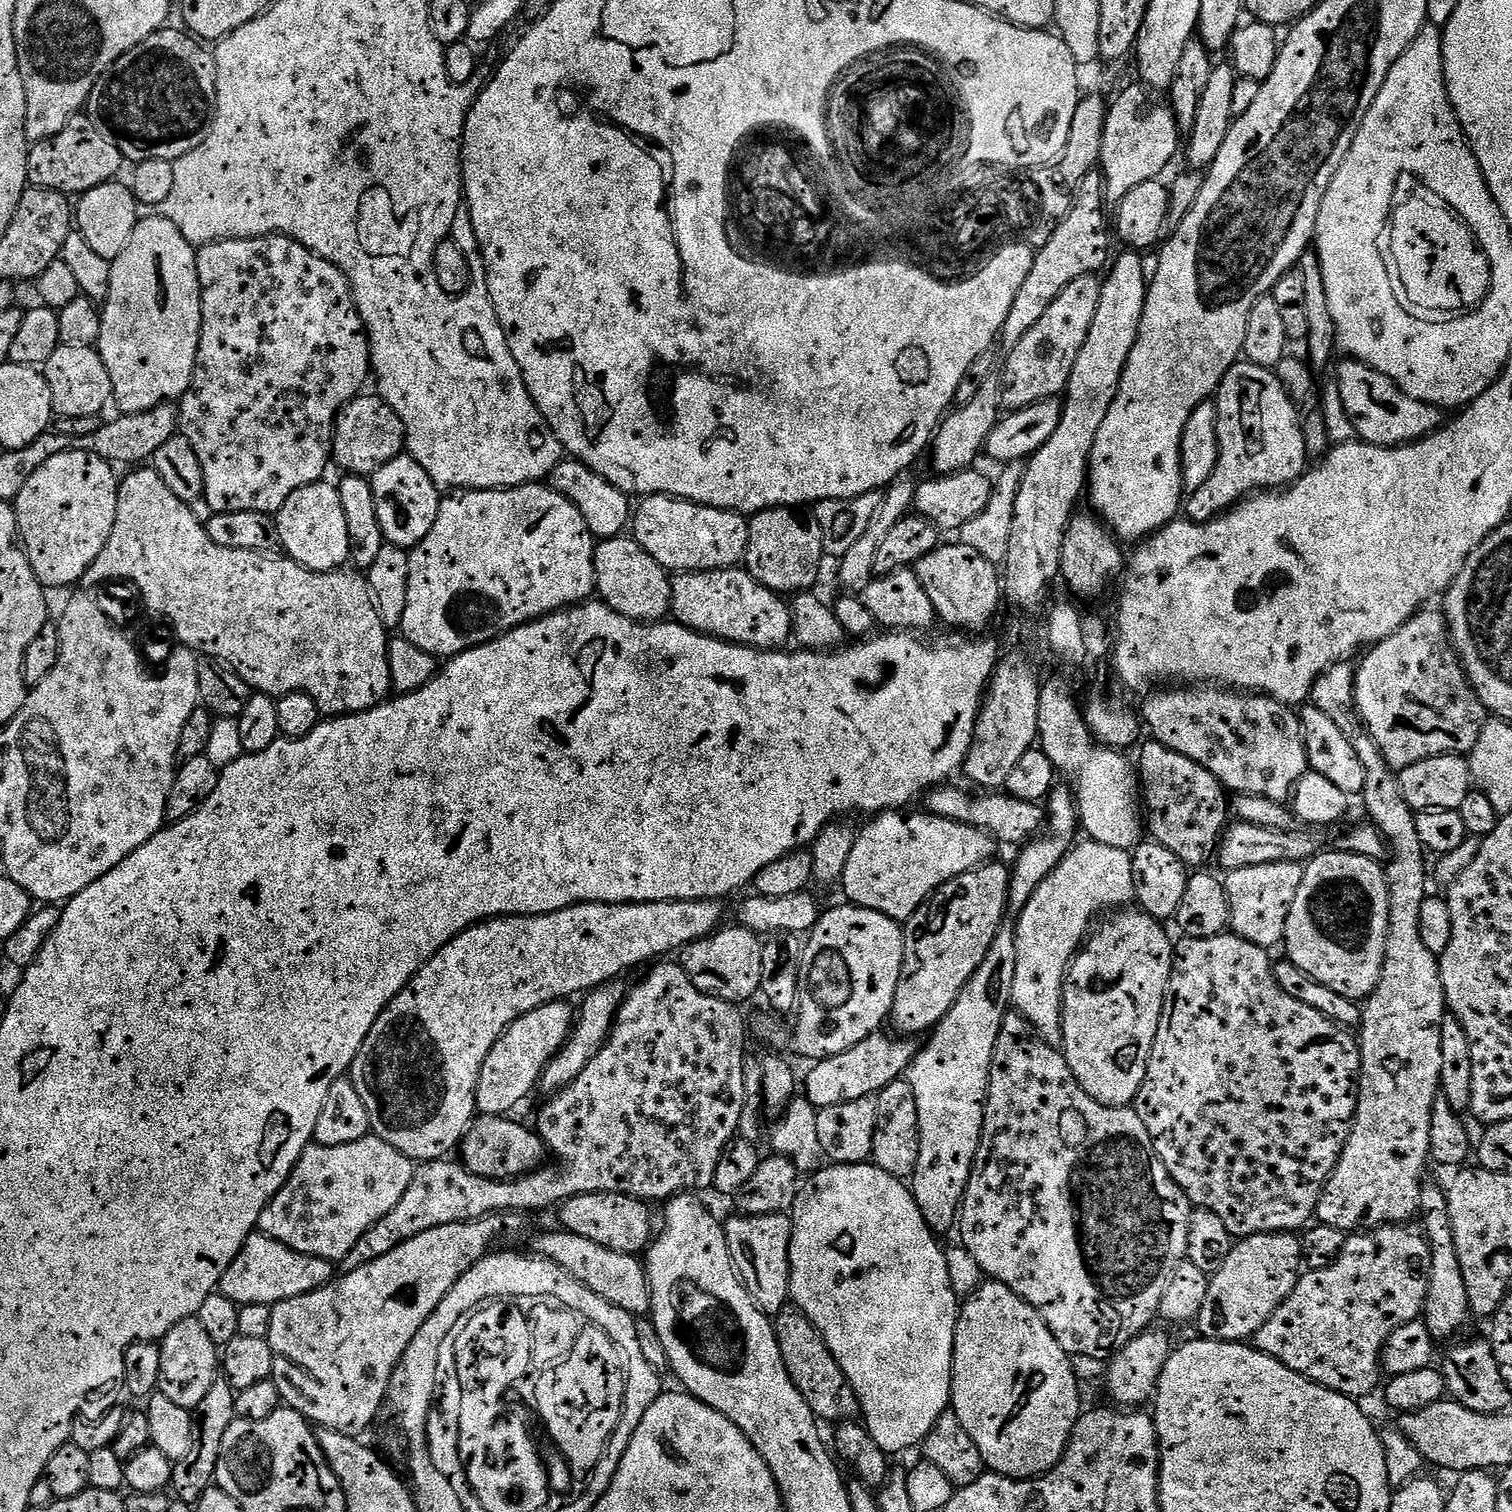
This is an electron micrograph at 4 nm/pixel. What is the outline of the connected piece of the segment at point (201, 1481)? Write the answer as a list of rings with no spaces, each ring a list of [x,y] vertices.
[[[217,1378],[214,1386],[210,1386],[210,1391],[202,1402],[192,1410],[193,1437],[191,1439],[191,1450],[185,1458],[177,1461],[173,1465],[171,1489],[173,1495],[186,1504],[195,1505],[200,1500],[202,1494],[213,1485],[216,1477],[216,1467],[218,1466],[218,1454],[220,1453],[220,1443],[230,1430],[230,1426],[238,1419],[236,1415],[236,1393],[227,1380]]]

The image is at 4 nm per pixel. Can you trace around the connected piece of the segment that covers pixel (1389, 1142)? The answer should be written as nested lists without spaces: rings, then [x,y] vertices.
[[[1341,662],[1333,668],[1327,668],[1314,682],[1310,700],[1318,710],[1322,710],[1322,714],[1326,714],[1326,718],[1330,718],[1330,722],[1334,722],[1334,726],[1338,726],[1338,730],[1342,730],[1342,734],[1346,734],[1346,738],[1350,738],[1350,746],[1354,746],[1358,758],[1362,758],[1362,766],[1366,766],[1366,786],[1362,801],[1368,811],[1367,819],[1384,835],[1390,849],[1390,859],[1386,864],[1388,941],[1380,981],[1363,1005],[1364,1019],[1358,1025],[1362,1075],[1355,1095],[1356,1119],[1350,1130],[1350,1138],[1342,1150],[1342,1158],[1326,1182],[1316,1207],[1315,1219],[1326,1226],[1334,1226],[1334,1230],[1356,1234],[1361,1230],[1383,1228],[1385,1224],[1411,1221],[1416,1208],[1418,1212],[1421,1207],[1420,1190],[1425,1179],[1424,1167],[1430,1164],[1430,1118],[1440,1092],[1442,1022],[1446,1015],[1446,1005],[1439,959],[1422,943],[1422,930],[1418,930],[1418,914],[1422,914],[1422,902],[1430,894],[1430,868],[1428,864],[1424,865],[1426,849],[1418,838],[1416,813],[1402,794],[1397,773],[1380,753],[1380,748],[1368,733],[1368,727],[1356,709],[1356,668],[1350,665]]]

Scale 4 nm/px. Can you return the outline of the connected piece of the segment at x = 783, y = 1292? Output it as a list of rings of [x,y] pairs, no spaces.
[[[732,1214],[724,1224],[726,1246],[730,1250],[732,1265],[761,1310],[769,1314],[781,1312],[790,1304],[790,1242],[792,1217],[788,1214],[762,1214],[745,1216]]]

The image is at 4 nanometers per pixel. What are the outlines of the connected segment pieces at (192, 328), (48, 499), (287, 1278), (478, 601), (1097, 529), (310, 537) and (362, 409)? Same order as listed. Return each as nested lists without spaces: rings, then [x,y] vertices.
[[[148,214],[145,220],[144,217],[137,219],[134,234],[130,234],[130,242],[126,242],[126,250],[122,250],[122,254],[118,254],[118,258],[112,261],[112,269],[110,270],[110,286],[112,288],[108,291],[107,298],[102,302],[100,314],[102,334],[100,335],[98,351],[106,366],[106,374],[110,374],[112,400],[114,404],[120,407],[117,409],[121,413],[145,412],[159,404],[179,401],[190,386],[194,374],[194,362],[198,354],[198,338],[202,330],[202,298],[200,297],[200,275],[196,265],[196,253],[197,249],[190,242],[186,242],[186,238],[182,236],[182,230],[178,230],[178,226],[174,222],[170,222],[159,214]]]
[[[73,450],[42,462],[14,502],[16,527],[34,574],[45,589],[79,585],[86,570],[102,554],[118,514],[117,469],[93,452]]]
[[[257,1230],[238,1250],[238,1258],[230,1262],[226,1274],[220,1279],[219,1292],[235,1304],[277,1304],[286,1298],[298,1298],[326,1286],[334,1278],[333,1261],[298,1254],[282,1242]]]
[[[547,483],[523,484],[517,488],[470,488],[453,491],[441,499],[438,519],[434,522],[430,534],[426,534],[426,538],[422,538],[422,542],[418,542],[418,546],[414,546],[409,551],[410,582],[406,590],[406,614],[402,614],[399,631],[403,639],[414,642],[418,650],[426,650],[426,654],[437,658],[451,658],[460,652],[482,646],[518,626],[528,624],[532,620],[539,620],[541,616],[550,616],[561,608],[585,603],[591,597],[588,595],[596,592],[596,571],[594,570],[596,546],[597,541],[586,526],[586,518],[578,514],[578,506],[574,506],[574,502],[570,502],[562,494],[555,492]]]
[[[1095,514],[1080,515],[1073,515],[1064,532],[1060,574],[1063,583],[1068,583],[1068,588],[1074,595],[1081,596],[1084,600],[1096,600],[1112,583],[1115,585],[1123,577],[1126,567],[1126,552],[1124,556],[1123,550],[1120,549],[1121,541],[1099,516]]]
[[[328,483],[311,484],[302,486],[302,490],[294,490],[294,494],[290,494],[290,498],[286,498],[286,502],[280,507],[279,512],[275,513],[280,535],[280,548],[288,551],[285,552],[287,559],[315,572],[334,572],[343,569],[349,563],[350,538],[346,530],[346,514],[342,510],[340,489],[335,483]]]
[[[361,394],[340,411],[332,434],[331,459],[345,473],[354,476],[371,477],[386,462],[401,455],[405,451],[404,427],[402,418],[394,414],[394,410],[379,394]]]

